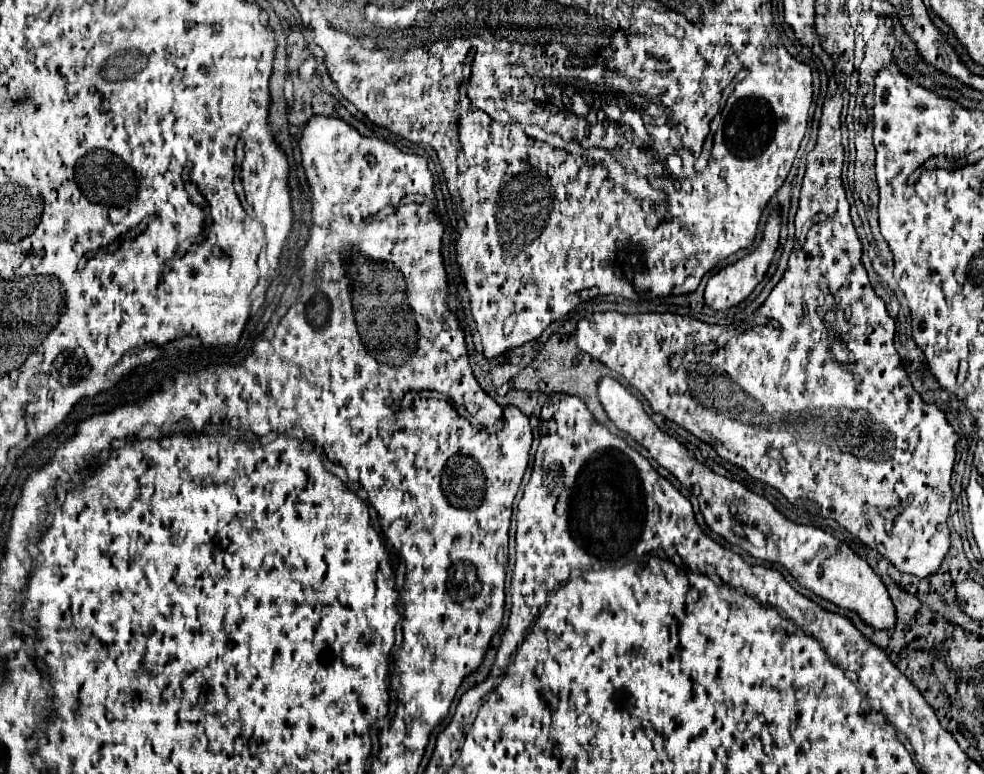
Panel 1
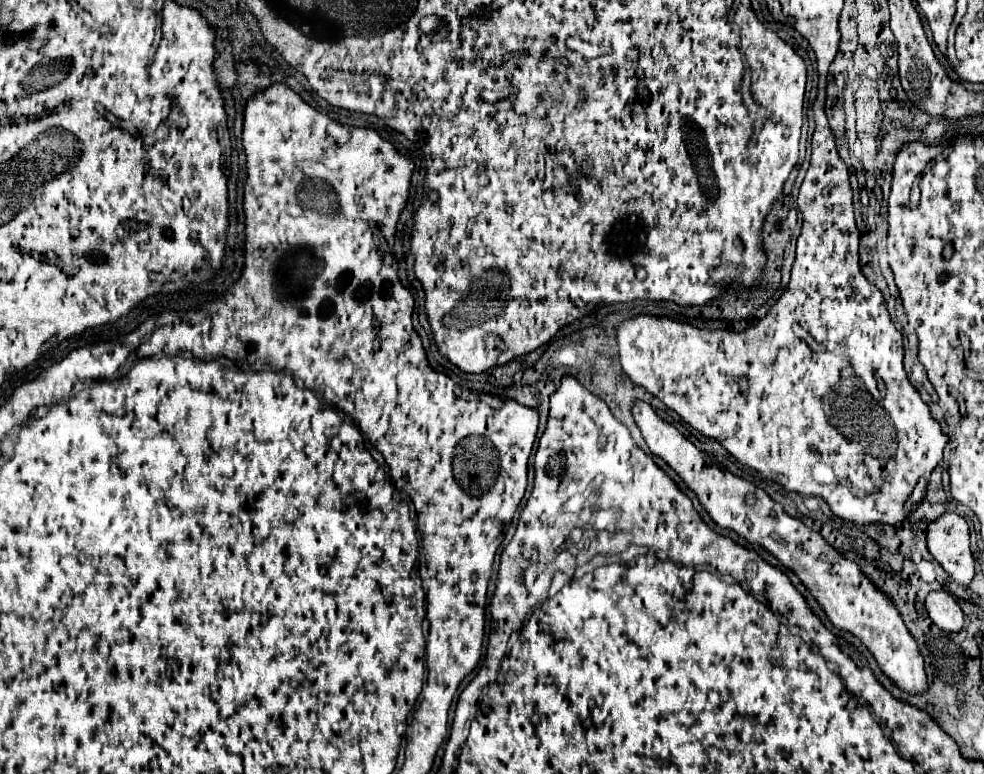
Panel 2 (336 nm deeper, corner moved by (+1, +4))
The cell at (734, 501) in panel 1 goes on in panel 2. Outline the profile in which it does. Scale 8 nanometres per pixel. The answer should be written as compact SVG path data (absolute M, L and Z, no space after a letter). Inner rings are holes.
M635 401L633 419L641 429L641 435L651 453L661 457L683 479L683 483L697 495L703 509L719 527L733 529L749 543L761 545L785 567L789 567L819 601L829 621L837 629L849 631L859 637L875 655L883 673L903 691L923 693L927 689L923 657L919 653L915 637L905 627L895 603L859 569L855 561L845 559L819 533L785 513L785 509L781 509L781 505L773 501L763 489L729 471L721 471L719 467L709 465L705 453L699 451L691 441L687 441L673 425L659 419L649 403Z

